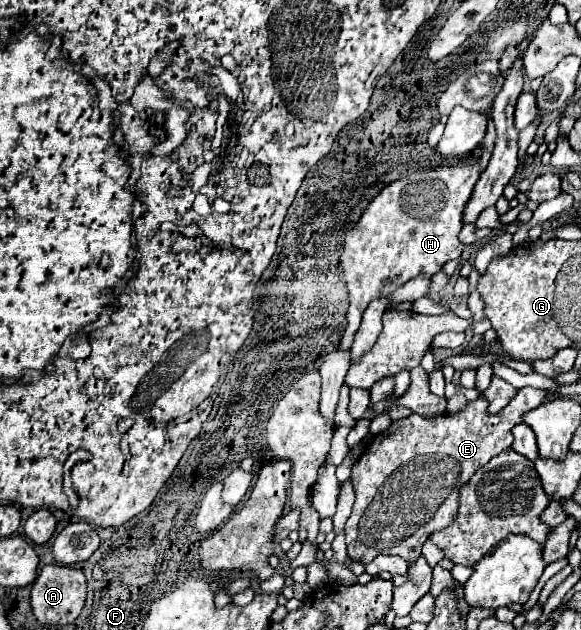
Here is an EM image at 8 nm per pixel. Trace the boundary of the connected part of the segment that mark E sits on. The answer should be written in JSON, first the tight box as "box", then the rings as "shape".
{"box":[345,386,557,564],"shape":[[[527,386],[517,390],[515,398],[501,412],[489,414],[487,412],[489,402],[487,398],[483,398],[483,394],[479,394],[477,400],[467,402],[467,406],[457,414],[439,414],[431,418],[411,414],[407,418],[393,422],[387,430],[379,432],[369,444],[369,448],[361,454],[361,458],[353,464],[351,472],[357,498],[353,504],[353,512],[345,524],[349,558],[369,564],[377,554],[399,554],[409,564],[413,564],[421,556],[421,546],[427,540],[427,536],[455,522],[461,486],[469,482],[469,478],[493,456],[509,450],[513,442],[511,428],[521,422],[523,412],[553,400],[555,396],[557,392]]]}

